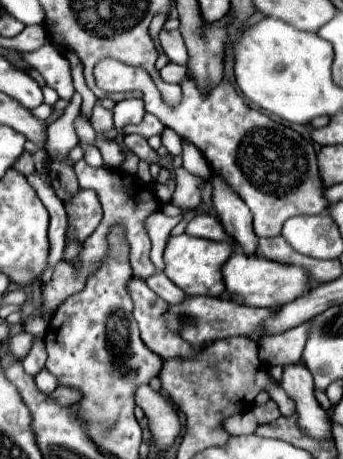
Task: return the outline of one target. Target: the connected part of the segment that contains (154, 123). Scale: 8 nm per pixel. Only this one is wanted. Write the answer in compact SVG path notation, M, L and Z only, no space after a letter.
M145 114L145 118L143 118L143 122L141 122L141 124L121 128L121 134L123 134L123 136L125 136L125 134L131 134L131 132L141 134L141 136L145 136L145 138L151 138L151 136L155 136L155 134L161 134L161 132L163 132L163 124L161 124L155 116Z

